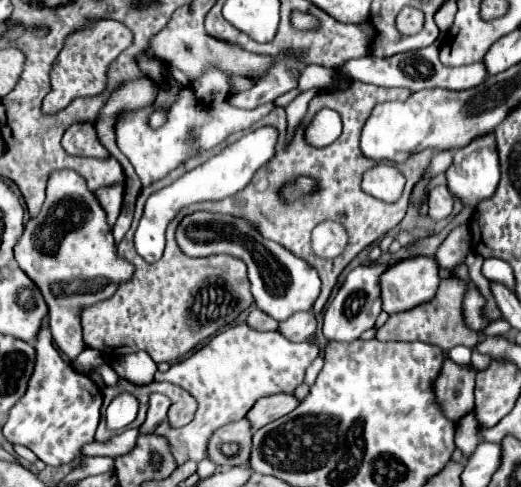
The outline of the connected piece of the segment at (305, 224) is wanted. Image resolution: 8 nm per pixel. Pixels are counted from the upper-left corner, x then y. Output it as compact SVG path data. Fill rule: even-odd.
M355 81L347 91L339 91L339 93L323 92L315 96L308 105L307 112L303 119L303 127L307 126L313 116L315 116L323 108L335 109L341 119L343 119L343 133L331 145L324 148L311 147L303 137L303 130L300 126L297 128L293 141L287 143L285 135L287 135L287 115L285 108L276 106L267 117L261 119L261 125L271 125L277 127L279 131L279 145L277 145L277 155L255 173L253 181L249 183L247 189L243 189L241 193L223 199L219 203L213 205L191 205L187 209L183 209L177 219L191 215L195 211L209 211L209 213L227 213L233 217L243 217L245 221L249 221L265 239L277 241L279 245L283 245L285 249L289 249L291 253L295 253L297 257L305 259L313 269L317 269L319 279L321 279L321 293L313 305L313 313L319 313L327 301L327 297L331 295L331 289L335 287L335 281L339 277L339 273L349 265L349 261L363 251L367 245L371 245L373 241L377 241L381 235L385 235L389 229L393 229L395 225L399 225L399 221L403 219L413 187L419 179L421 173L425 171L425 167L429 165L433 151L421 151L413 157L409 157L405 163L395 165L399 171L403 171L406 183L403 189L401 199L397 203L383 203L377 201L373 197L369 197L367 193L361 189L361 181L363 174L371 167L375 167L375 161L367 159L361 151L359 151L359 139L361 135L361 127L365 123L365 119L369 117L371 109L377 103L383 101L405 101L411 93L407 89L387 89L387 87L377 87L377 85L367 85L367 83L359 83ZM301 175L313 178L317 183L317 189L314 193L293 203L288 203L279 196L279 189L289 183L291 179L297 179ZM319 221L337 221L345 227L345 231L349 233L349 241L347 247L341 255L337 255L335 259L327 261L323 257L317 257L311 249L311 231Z

